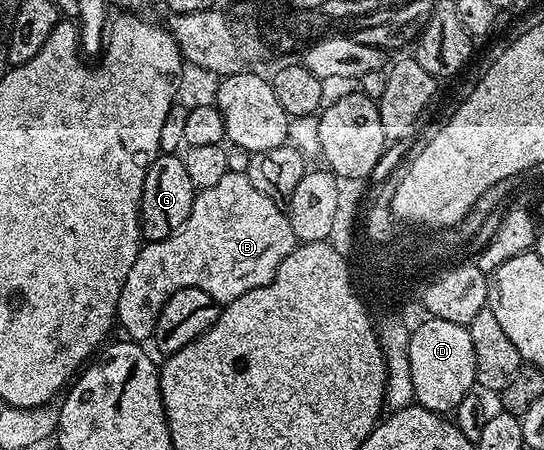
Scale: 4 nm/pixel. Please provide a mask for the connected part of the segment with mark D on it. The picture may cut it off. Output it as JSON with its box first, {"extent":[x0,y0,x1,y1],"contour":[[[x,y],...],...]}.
{"extent":[409,317,477,414],"contour":[[[438,317],[425,319],[418,329],[412,330],[409,338],[409,370],[416,404],[432,413],[452,414],[457,404],[474,392],[477,380],[475,347],[471,347],[468,328]]]}

